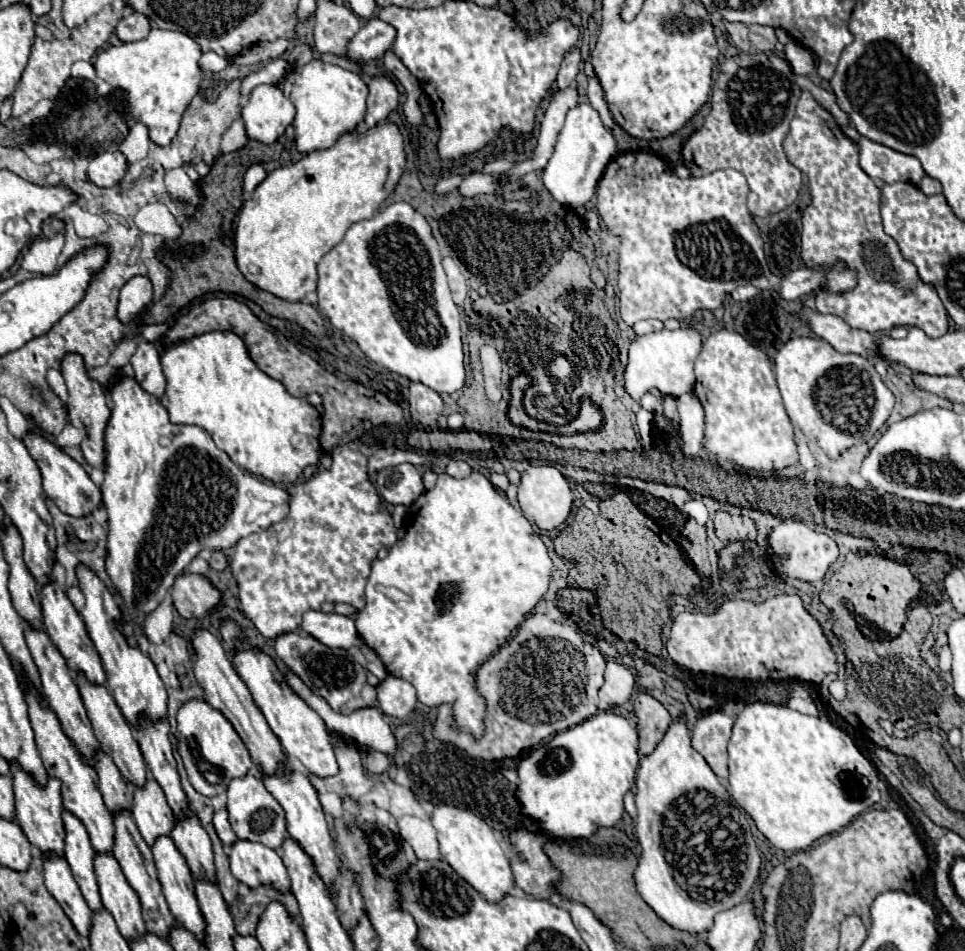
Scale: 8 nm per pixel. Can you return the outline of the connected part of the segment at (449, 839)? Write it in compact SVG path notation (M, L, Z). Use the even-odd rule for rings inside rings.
M437 805L431 819L433 827L437 829L439 849L445 861L489 903L501 903L503 897L509 895L509 891L515 887L509 855L505 847L501 845L501 839L495 835L495 831L483 823L481 817L469 811L461 811L457 807L449 805Z

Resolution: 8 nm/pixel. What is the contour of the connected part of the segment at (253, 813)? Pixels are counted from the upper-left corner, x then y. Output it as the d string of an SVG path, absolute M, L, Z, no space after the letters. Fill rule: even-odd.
M247 773L241 779L233 779L227 789L227 813L229 823L235 835L243 841L257 841L271 849L279 849L283 845L283 839L287 837L287 825L285 825L285 811L279 805L279 801L265 789L263 781L251 773Z

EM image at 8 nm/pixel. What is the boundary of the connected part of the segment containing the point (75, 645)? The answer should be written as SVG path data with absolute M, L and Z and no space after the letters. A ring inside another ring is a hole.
M51 581L43 587L43 625L45 625L45 631L47 635L51 637L51 643L57 647L57 651L63 655L67 667L75 673L81 673L85 675L85 679L89 683L95 683L95 685L105 685L107 681L107 675L105 675L105 669L103 669L103 663L101 663L101 657L87 633L87 627L81 619L81 615L75 611L75 607L71 605L71 601L67 599L67 595L57 589L57 583Z

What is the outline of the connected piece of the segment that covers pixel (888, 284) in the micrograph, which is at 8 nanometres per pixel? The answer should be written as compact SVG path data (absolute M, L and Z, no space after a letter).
M803 91L799 97L795 117L791 119L791 129L783 141L783 149L787 159L807 175L809 189L811 189L811 201L805 205L801 213L803 263L807 267L823 267L823 269L831 269L835 263L843 263L845 269L851 269L857 273L857 285L847 293L831 293L831 291L819 289L815 295L817 311L837 315L845 319L853 329L863 329L867 333L885 333L893 327L907 325L907 327L923 329L933 339L945 335L949 329L949 315L935 287L921 281L917 267L901 255L897 241L883 231L881 215L879 215L881 191L877 183L859 167L859 145L841 131L833 115L825 111L809 91Z

